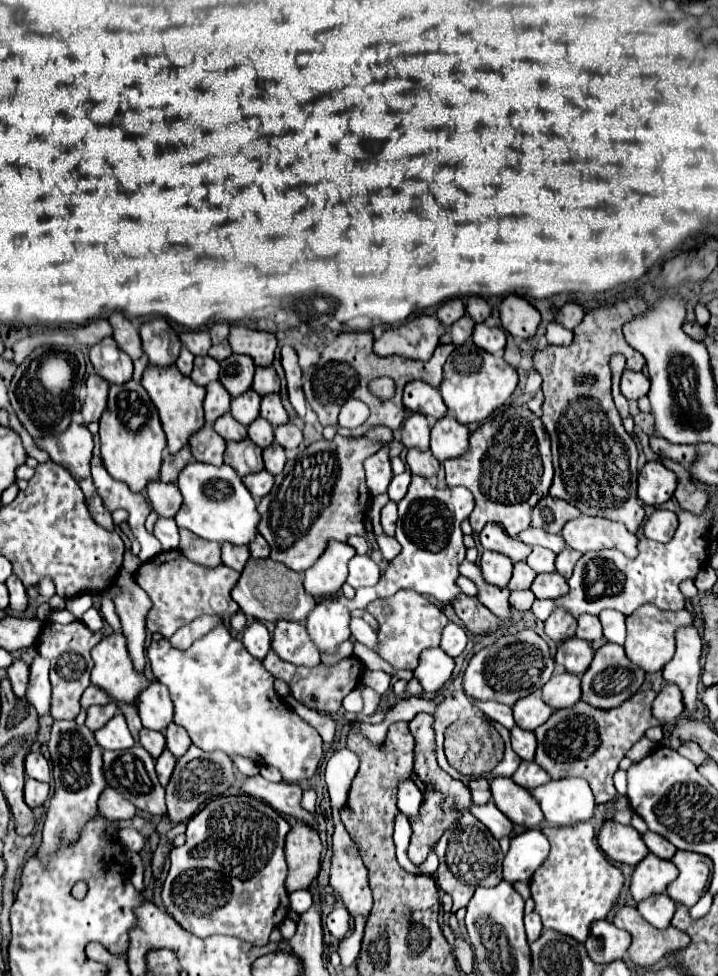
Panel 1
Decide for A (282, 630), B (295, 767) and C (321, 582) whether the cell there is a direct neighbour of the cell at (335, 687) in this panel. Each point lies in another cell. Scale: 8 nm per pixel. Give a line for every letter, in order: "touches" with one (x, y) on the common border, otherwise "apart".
A: touches (291, 661)
B: touches (267, 670)
C: apart

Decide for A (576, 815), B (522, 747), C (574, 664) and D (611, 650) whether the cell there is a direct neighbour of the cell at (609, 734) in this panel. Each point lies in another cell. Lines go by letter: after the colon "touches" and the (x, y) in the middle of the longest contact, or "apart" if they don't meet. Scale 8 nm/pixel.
A: touches (584, 779)
B: touches (536, 745)
C: apart
D: touches (613, 707)

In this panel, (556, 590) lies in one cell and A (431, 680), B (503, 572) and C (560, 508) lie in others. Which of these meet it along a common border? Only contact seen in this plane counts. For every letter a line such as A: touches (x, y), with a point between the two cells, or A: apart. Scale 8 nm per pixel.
A: apart
B: apart
C: apart

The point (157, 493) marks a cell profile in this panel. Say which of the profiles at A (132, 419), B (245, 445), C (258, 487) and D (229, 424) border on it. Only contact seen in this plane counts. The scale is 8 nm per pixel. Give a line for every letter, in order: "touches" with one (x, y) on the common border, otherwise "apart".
A: touches (148, 482)
B: apart
C: apart
D: apart

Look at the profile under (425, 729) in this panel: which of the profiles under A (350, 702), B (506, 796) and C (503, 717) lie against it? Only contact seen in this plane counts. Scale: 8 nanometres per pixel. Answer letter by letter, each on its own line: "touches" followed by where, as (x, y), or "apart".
A: apart
B: apart
C: apart

